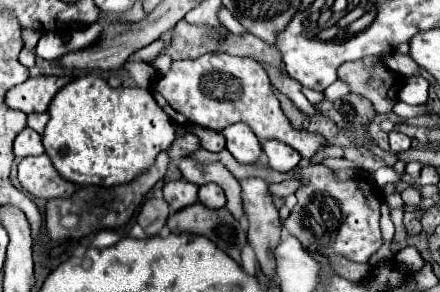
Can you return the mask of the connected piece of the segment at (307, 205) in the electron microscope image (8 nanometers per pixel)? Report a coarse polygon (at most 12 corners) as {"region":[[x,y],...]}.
{"region":[[323,164],[283,222],[309,252],[369,262],[381,192]]}

